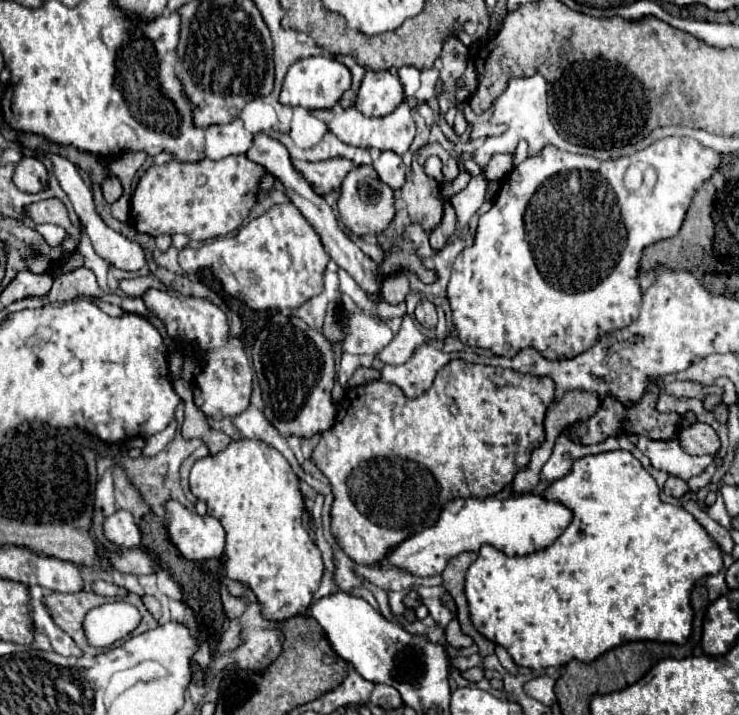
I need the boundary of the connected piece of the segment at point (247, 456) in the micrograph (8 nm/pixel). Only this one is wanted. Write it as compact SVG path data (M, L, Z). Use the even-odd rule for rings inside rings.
M261 440L232 441L225 450L214 456L208 455L196 462L191 468L189 484L191 484L193 496L197 496L199 500L203 500L207 504L207 514L215 516L227 532L227 546L225 546L227 576L231 580L237 580L237 582L249 586L255 592L257 600L263 606L265 618L287 620L291 616L305 614L305 610L309 608L309 602L313 598L313 592L319 588L319 582L321 582L321 576L325 570L319 548L313 544L313 540L301 526L301 516L303 516L305 508L303 508L303 494L299 488L299 478L293 472L293 468L289 466L289 462L285 462L285 458L281 458L281 498L255 498L257 492L247 492L241 496L233 494L235 490L239 490L241 482L261 482L261 478L267 476L267 468L271 466L275 454L277 454L277 450L273 450L273 447Z

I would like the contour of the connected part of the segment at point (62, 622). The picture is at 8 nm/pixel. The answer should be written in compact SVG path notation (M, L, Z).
M75 592L75 594L49 594L45 598L45 604L55 620L55 624L59 624L61 630L65 630L81 648L81 656L99 656L106 651L99 649L89 650L90 645L85 638L85 630L83 630L83 622L85 622L85 614L89 610L93 610L93 606L101 606L109 602L109 598L97 596L95 592Z

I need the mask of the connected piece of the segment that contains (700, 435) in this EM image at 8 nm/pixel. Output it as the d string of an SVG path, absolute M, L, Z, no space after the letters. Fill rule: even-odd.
M697 422L685 430L679 432L679 446L683 450L689 450L689 448L711 448L713 454L717 452L719 448L719 436L717 432L705 424L705 422Z

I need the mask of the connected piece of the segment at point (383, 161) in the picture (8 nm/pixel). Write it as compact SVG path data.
M381 152L381 156L373 162L373 168L377 170L379 178L393 190L401 188L405 184L405 166L401 162L401 156L395 152Z

